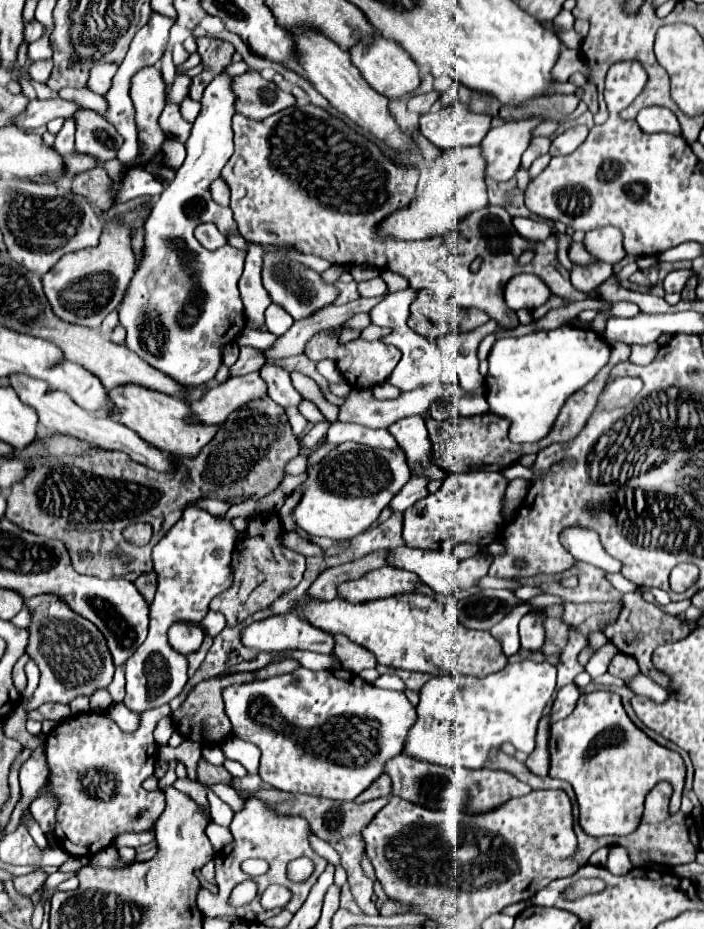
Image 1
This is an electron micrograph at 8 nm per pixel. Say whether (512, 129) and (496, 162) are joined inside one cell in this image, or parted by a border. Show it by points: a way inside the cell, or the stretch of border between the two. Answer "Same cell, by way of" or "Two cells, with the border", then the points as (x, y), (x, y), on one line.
Same cell, by way of (507, 147)

